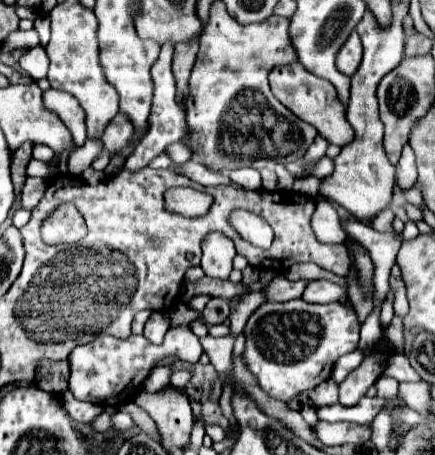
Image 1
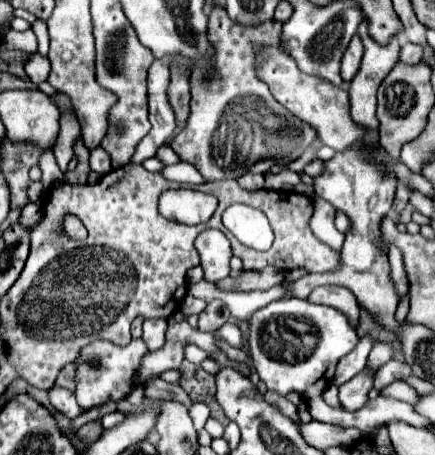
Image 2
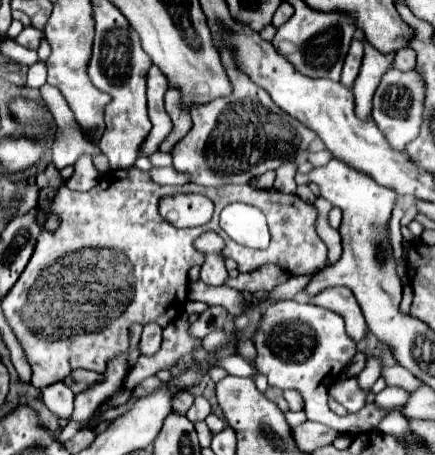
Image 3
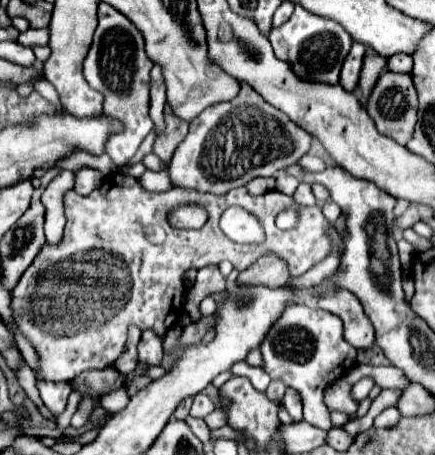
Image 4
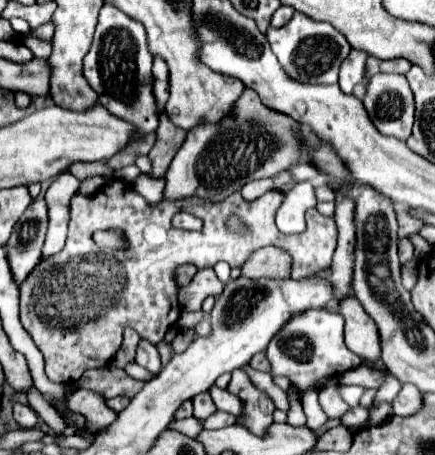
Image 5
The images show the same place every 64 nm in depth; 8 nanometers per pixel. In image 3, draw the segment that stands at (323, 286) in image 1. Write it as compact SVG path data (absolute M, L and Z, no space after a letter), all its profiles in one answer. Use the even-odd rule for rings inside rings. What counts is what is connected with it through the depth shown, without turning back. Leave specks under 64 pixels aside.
M326 288L316 296L312 296L312 304L340 314L346 320L346 328L348 334L352 334L352 340L362 340L366 336L366 320L362 316L360 306L356 304L356 298L352 296L352 290Z

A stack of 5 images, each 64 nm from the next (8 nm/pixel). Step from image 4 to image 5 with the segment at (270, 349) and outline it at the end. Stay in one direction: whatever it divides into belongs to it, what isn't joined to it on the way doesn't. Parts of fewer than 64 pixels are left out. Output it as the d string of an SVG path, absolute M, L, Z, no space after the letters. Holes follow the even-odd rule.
M306 310L292 316L282 330L270 340L266 348L266 358L270 362L272 376L284 376L290 384L302 394L304 414L308 418L308 426L312 430L324 426L324 414L318 406L318 382L326 378L338 378L350 368L360 366L360 356L356 356L344 344L344 320L336 312L320 312L320 310Z

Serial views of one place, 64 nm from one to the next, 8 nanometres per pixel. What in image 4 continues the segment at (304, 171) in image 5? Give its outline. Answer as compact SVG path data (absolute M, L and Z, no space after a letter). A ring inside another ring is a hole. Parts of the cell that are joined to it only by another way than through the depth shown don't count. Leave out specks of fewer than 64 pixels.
M306 154L300 162L302 162L302 166L304 166L306 170L310 170L310 172L314 172L314 170L324 170L324 168L328 166L324 160L320 160L320 158L316 158L316 156L310 156L310 154Z

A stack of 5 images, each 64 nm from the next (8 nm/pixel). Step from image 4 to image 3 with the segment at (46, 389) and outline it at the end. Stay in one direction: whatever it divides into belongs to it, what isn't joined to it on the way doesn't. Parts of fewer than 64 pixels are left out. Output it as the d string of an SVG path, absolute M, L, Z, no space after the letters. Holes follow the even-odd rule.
M62 381L42 390L44 404L60 418L70 418L74 412L74 393Z

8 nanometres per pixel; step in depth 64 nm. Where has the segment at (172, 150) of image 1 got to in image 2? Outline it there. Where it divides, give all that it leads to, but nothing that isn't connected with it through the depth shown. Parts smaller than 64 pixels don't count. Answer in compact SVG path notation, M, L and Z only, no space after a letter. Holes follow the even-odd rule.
M168 144L168 146L162 146L162 148L156 152L156 156L158 156L164 164L176 164L176 162L180 162L180 156L172 150L170 144Z

